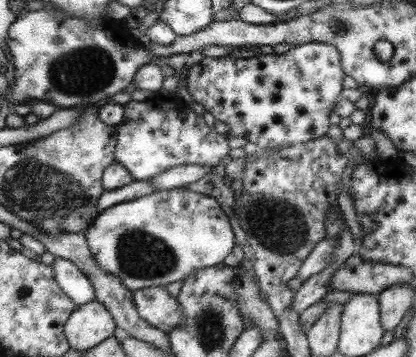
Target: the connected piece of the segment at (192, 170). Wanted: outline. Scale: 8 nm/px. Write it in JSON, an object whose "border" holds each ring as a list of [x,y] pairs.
{"border":[[[185,164],[173,167],[173,169],[160,173],[149,180],[154,183],[157,191],[185,188],[186,185],[203,179],[214,169],[215,166],[206,166],[205,164]]]}

